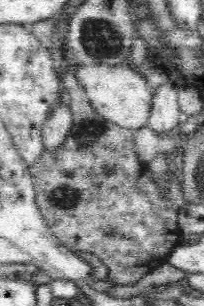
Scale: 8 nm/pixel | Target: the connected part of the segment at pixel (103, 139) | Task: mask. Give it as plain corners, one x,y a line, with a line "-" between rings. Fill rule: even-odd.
75,73
65,74
64,80
62,82
62,89
67,90
70,94
70,104
71,112
73,115
73,124
71,130
68,132
65,142
62,146
57,149
55,152
44,152
40,157
40,160
36,162
35,165
32,165
30,168
30,174
32,175
32,183
36,191
36,200
35,204
39,207
40,215
43,216
45,223
48,224
50,231
53,233
56,242
63,243
63,246
67,247
69,251
81,252
91,252
95,254
102,264
107,266
108,277
112,284
116,284
116,287
123,287
129,284
136,283
138,280
141,280
143,275
149,274
152,270
159,268
163,263
166,262
167,256
171,254
171,251
175,246
180,242
179,239
179,229
178,229
178,210
187,205
188,202
184,199
184,194
182,193
183,188
181,188
181,182
177,178
169,173
169,178
172,180
172,186
167,192
160,190
160,186
154,182
152,179
151,170
142,164
137,157
134,145
134,133
132,129
121,128
118,124
111,122
110,120
103,119
102,116
92,107
90,100
88,99
86,89
82,87
81,81
78,80
-
109,232
109,242
105,242
105,234

